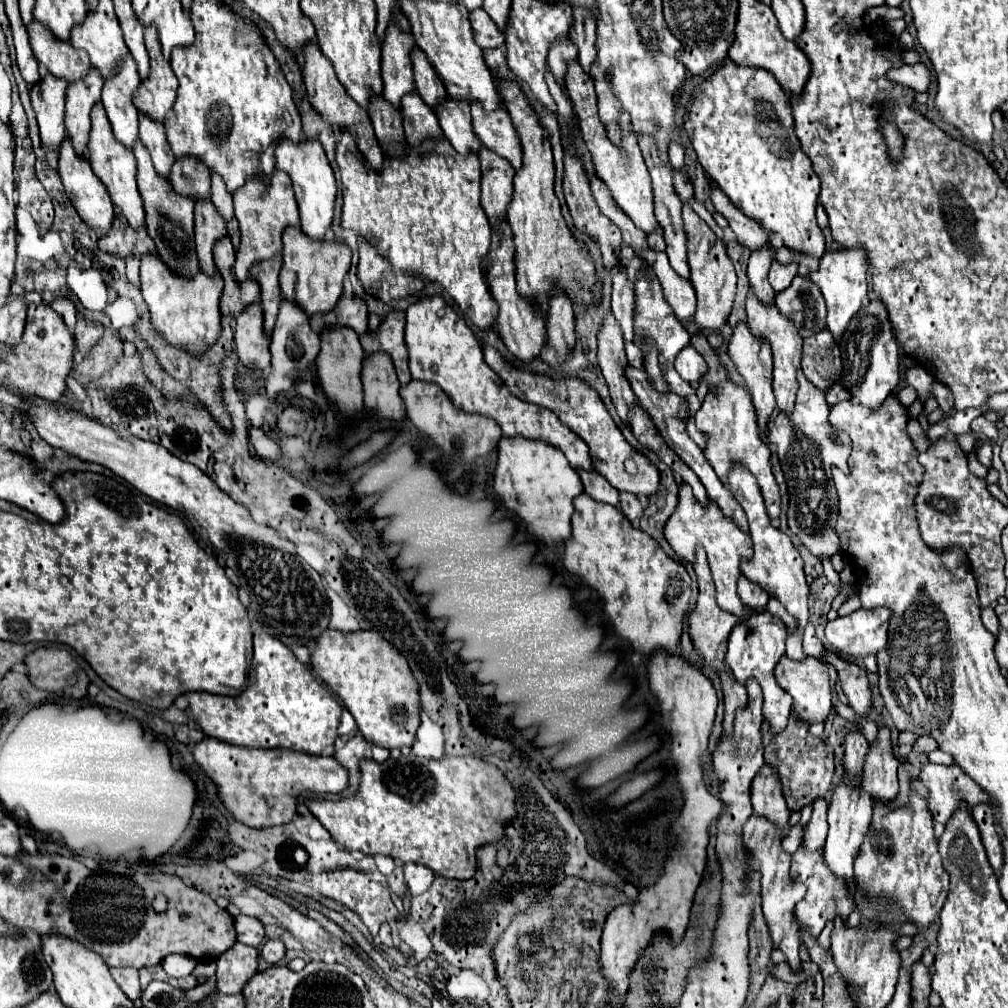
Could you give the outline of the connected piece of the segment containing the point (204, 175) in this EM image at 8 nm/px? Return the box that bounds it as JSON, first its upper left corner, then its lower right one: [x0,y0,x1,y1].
[169,158,211,200]

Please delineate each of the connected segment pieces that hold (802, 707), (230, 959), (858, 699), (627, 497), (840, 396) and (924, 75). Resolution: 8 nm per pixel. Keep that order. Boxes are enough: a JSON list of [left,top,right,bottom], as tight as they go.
[[775,656,831,724],[215,942,257,994],[825,652,873,716],[619,494,643,528],[825,384,849,406],[887,64,931,92]]

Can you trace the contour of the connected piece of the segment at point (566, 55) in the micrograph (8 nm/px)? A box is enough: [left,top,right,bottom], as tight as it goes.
[549,38,577,90]

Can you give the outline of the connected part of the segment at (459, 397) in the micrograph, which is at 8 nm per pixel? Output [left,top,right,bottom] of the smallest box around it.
[405,296,593,470]

